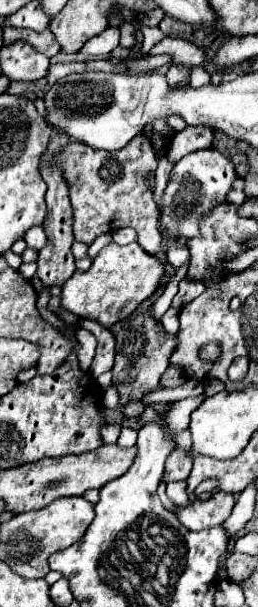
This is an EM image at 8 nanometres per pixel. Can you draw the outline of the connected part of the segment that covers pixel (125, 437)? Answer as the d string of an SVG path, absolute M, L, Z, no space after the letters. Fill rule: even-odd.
M122 428L116 444L120 444L120 448L132 448L136 444L136 434L138 432L132 430L132 428Z

